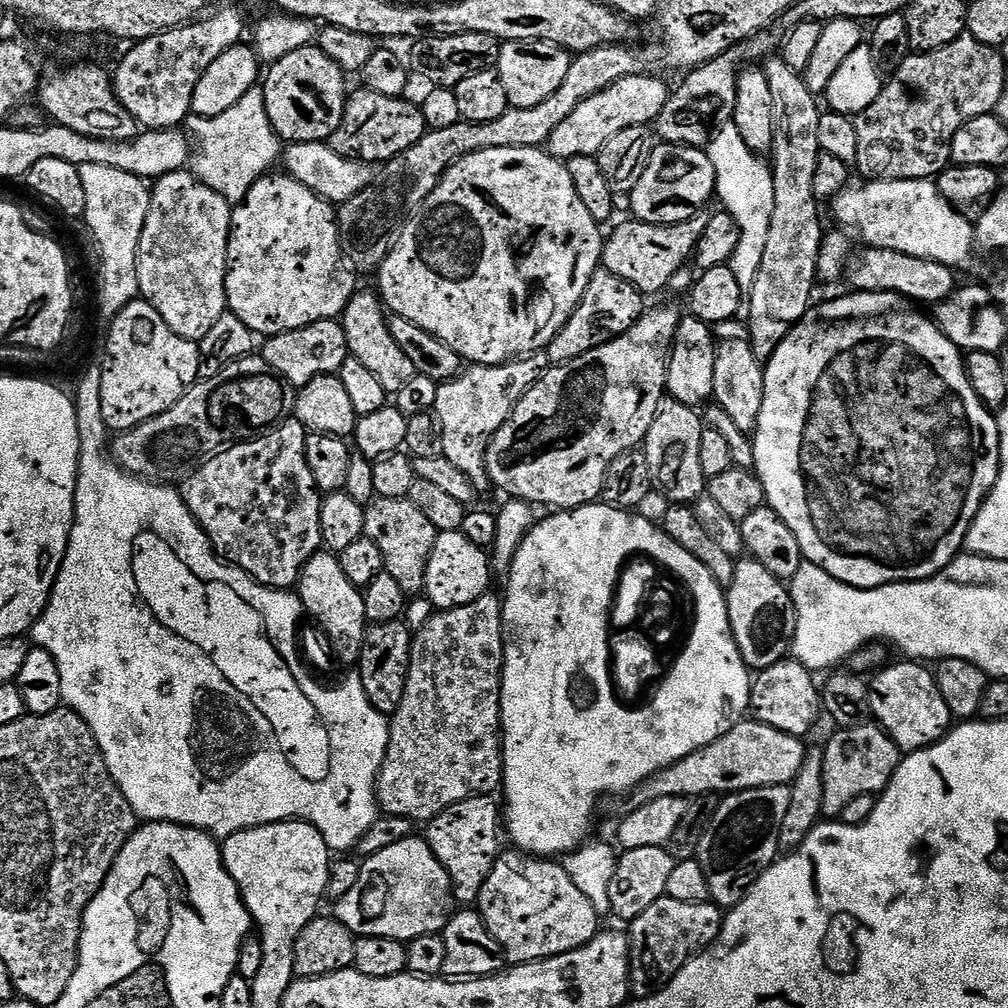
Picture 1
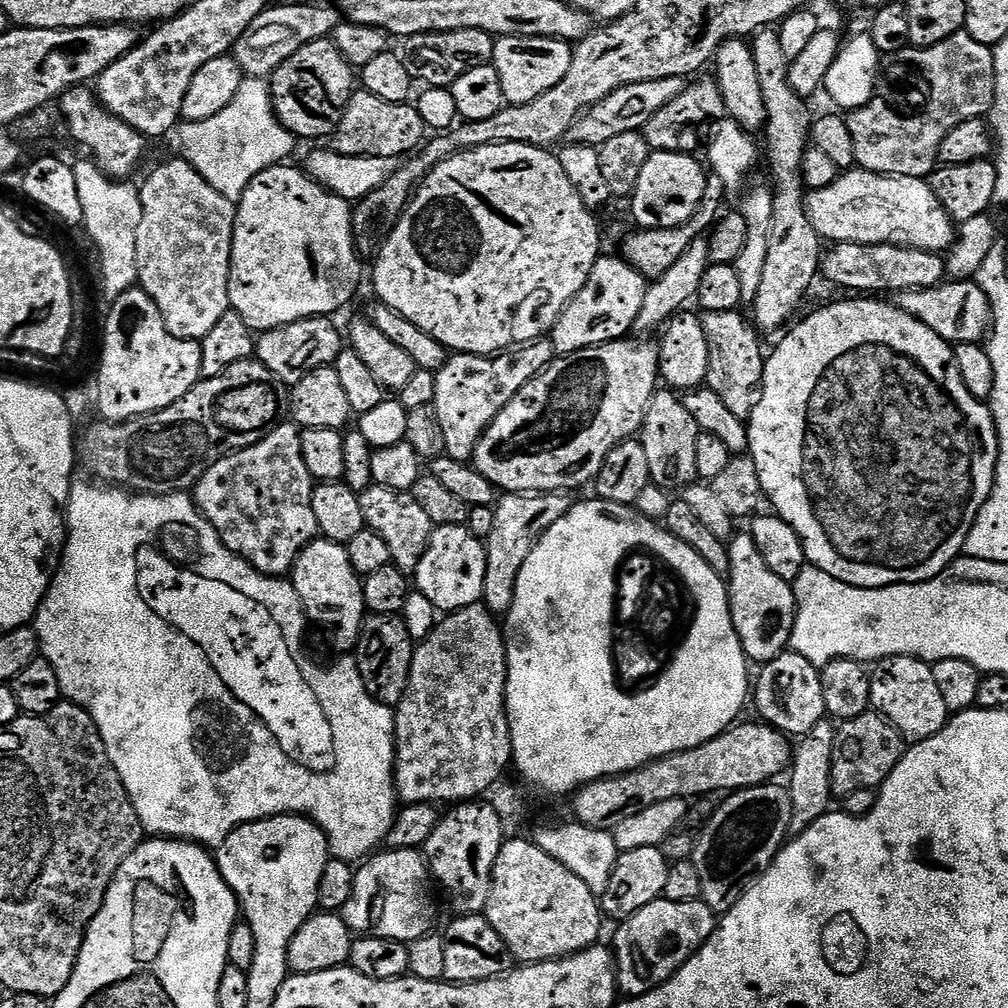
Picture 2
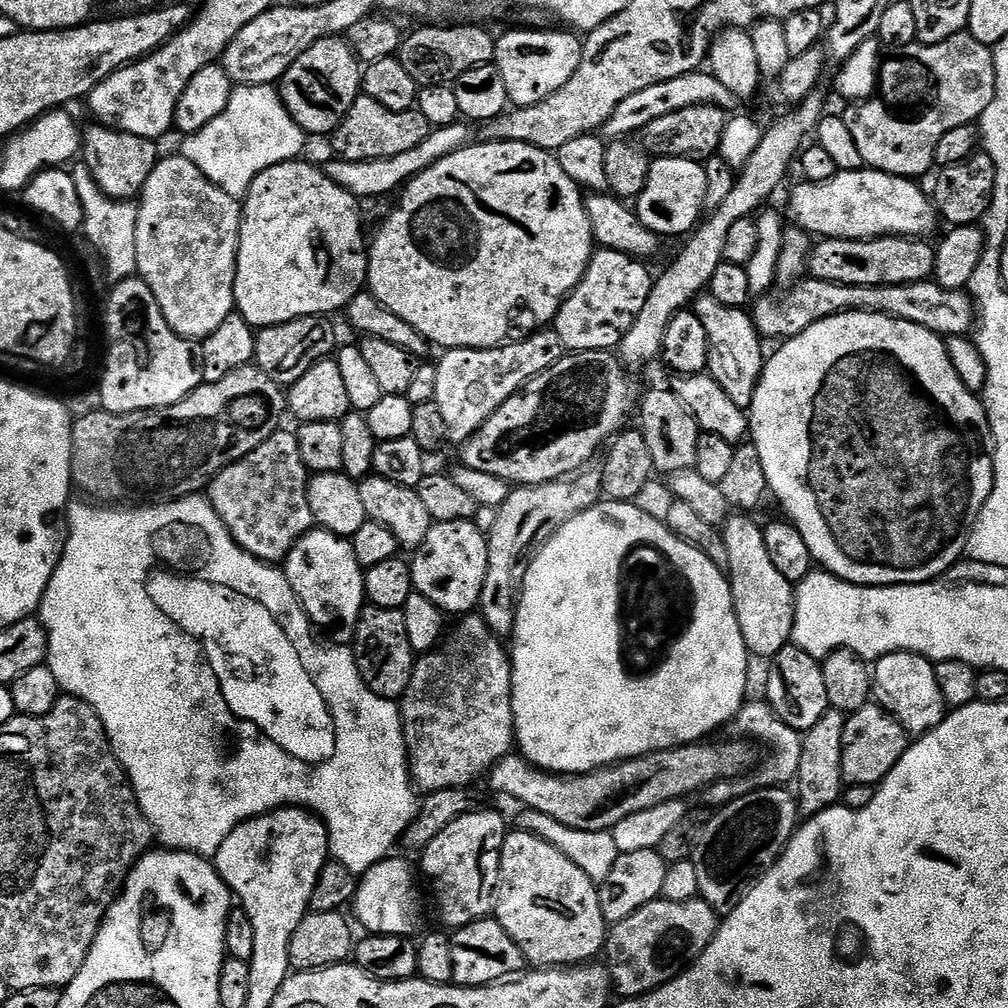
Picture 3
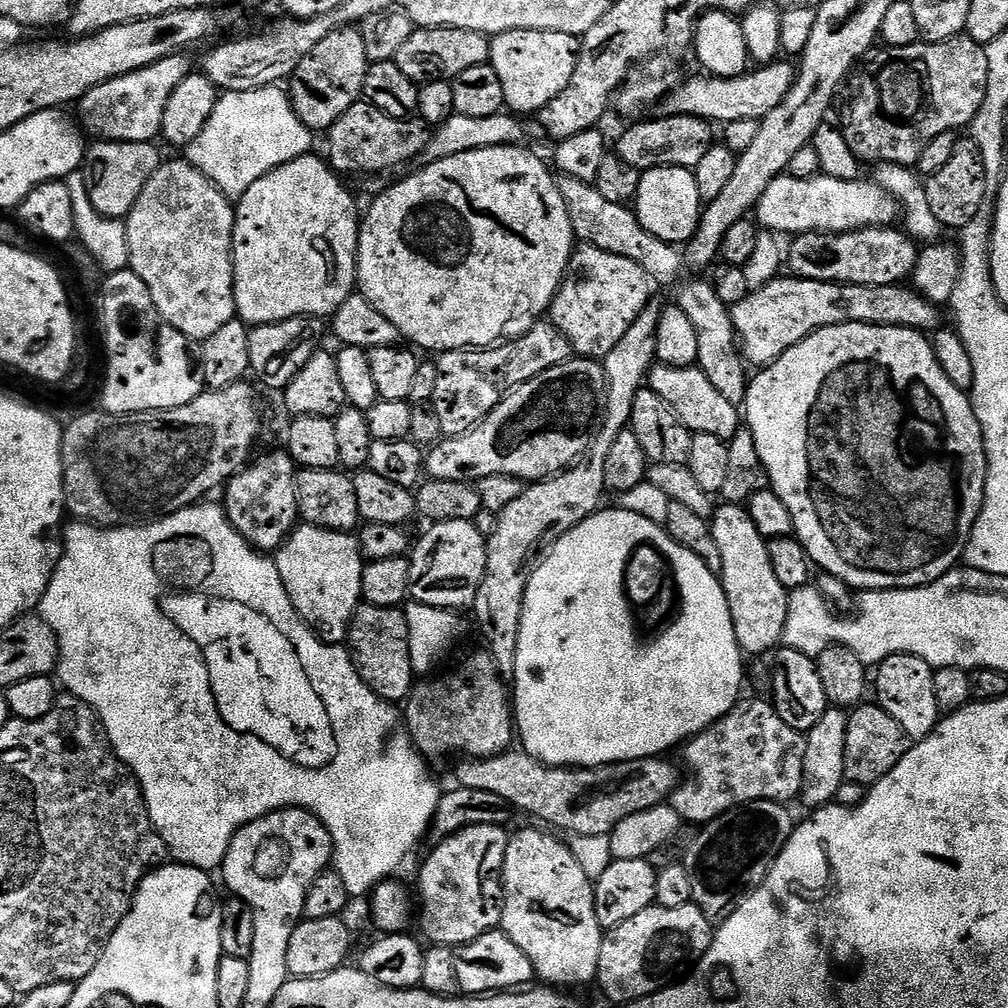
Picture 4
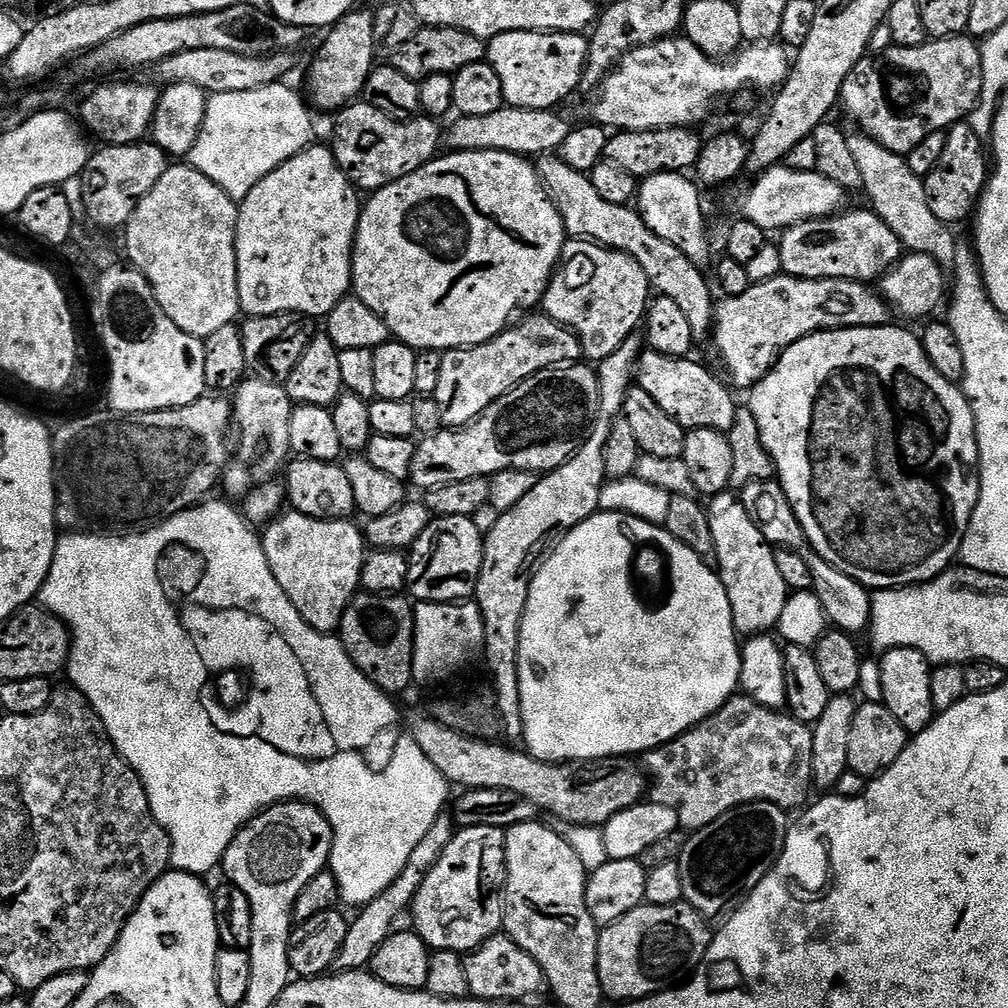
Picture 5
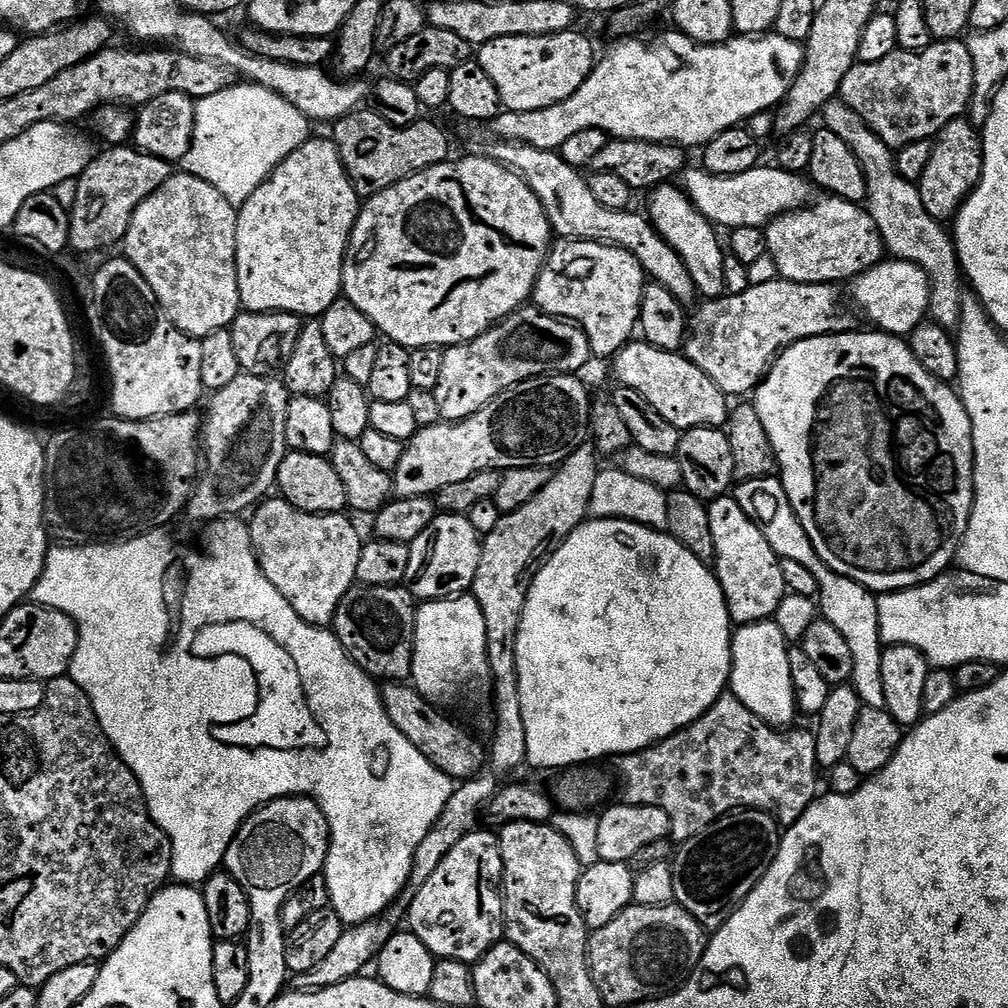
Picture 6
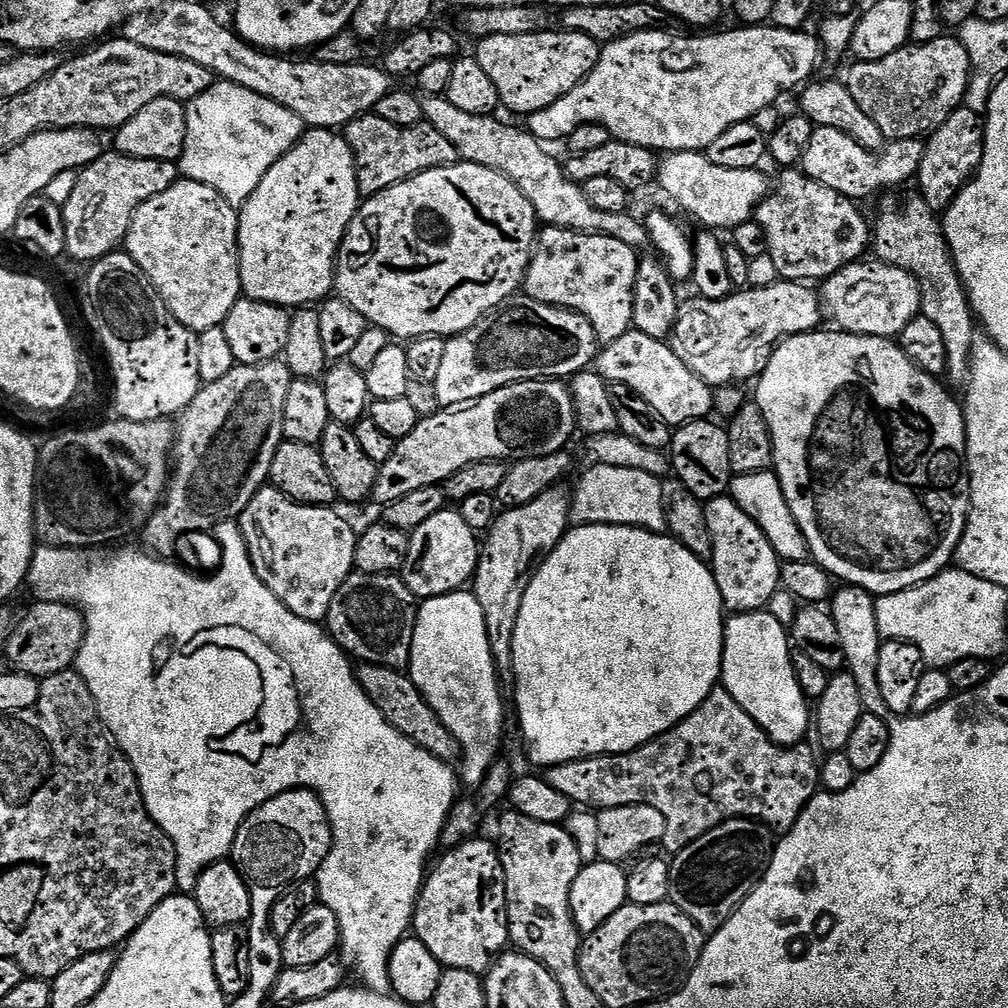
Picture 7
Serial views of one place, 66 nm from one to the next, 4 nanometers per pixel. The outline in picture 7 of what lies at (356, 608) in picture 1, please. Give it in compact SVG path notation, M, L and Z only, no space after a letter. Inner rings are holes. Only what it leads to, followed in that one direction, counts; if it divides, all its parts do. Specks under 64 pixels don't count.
M265 486L246 506L246 510L238 518L244 541L248 547L248 556L252 559L258 578L290 609L298 618L313 622L327 621L330 602L334 602L334 594L340 592L342 582L351 576L356 563L357 529L352 529L332 506L299 504L278 488Z

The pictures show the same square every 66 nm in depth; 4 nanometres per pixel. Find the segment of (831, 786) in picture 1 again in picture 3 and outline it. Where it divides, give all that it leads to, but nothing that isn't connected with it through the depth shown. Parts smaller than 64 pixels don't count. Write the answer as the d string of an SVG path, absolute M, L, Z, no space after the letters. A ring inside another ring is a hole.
M875 702L862 705L844 721L842 730L842 774L845 785L878 786L898 766L902 754L908 749L910 737L901 724L887 710Z

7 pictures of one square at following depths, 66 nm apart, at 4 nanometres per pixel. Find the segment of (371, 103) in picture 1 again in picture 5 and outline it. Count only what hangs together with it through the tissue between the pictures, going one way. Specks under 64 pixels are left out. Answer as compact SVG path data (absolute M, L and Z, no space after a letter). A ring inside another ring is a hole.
M353 102L348 107L339 109L334 119L336 119L336 125L332 128L332 141L330 141L334 158L353 185L360 190L365 188L365 193L368 194L414 174L414 170L436 159L442 148L442 128L440 132L439 126L436 125L439 123L431 116L421 114L411 120L395 120L390 118L390 114L382 114L382 110L366 102Z

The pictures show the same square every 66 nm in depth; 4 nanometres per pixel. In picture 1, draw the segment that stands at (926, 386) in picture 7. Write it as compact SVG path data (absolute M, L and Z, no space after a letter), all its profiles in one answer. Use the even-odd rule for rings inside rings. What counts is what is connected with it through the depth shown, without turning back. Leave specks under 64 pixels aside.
M852 290L849 293L849 296L840 296L837 300L828 300L825 304L818 305L817 308L816 305L809 307L808 313L792 327L791 334L783 340L778 346L778 350L774 350L774 354L766 361L762 410L758 414L756 430L751 437L754 471L764 487L767 507L773 508L782 518L782 522L786 522L786 526L790 526L790 530L794 530L794 538L798 538L798 546L802 550L807 563L826 570L826 574L830 574L838 582L849 584L855 588L881 588L887 584L903 584L909 580L929 580L932 576L938 575L955 556L961 555L966 534L970 530L982 502L988 496L989 490L992 489L998 478L1000 473L1000 435L998 434L996 418L990 409L980 401L978 394L974 394L974 386L970 386L970 378L964 368L965 357L962 355L961 348L954 346L954 342L950 342L950 338L946 338L946 334L942 334L942 330L936 325L935 319L928 317L927 320L920 313L923 311L919 307L913 306L904 297L899 296L897 292L857 292Z

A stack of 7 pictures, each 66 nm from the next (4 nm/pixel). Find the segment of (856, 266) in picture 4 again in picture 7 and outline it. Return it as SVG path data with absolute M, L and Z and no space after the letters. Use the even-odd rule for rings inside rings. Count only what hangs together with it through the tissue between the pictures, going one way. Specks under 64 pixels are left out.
M784 170L779 173L780 181L775 181L767 198L756 209L756 223L766 230L768 256L774 258L774 267L778 269L781 280L797 282L823 282L838 270L857 263L870 248L870 220L859 212L857 201L838 194L838 190L830 190L830 186L822 186L822 182L814 182L800 170Z

